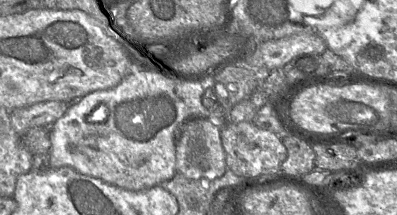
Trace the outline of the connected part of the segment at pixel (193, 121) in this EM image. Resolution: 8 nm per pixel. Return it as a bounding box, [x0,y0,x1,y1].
[176,118,227,179]

